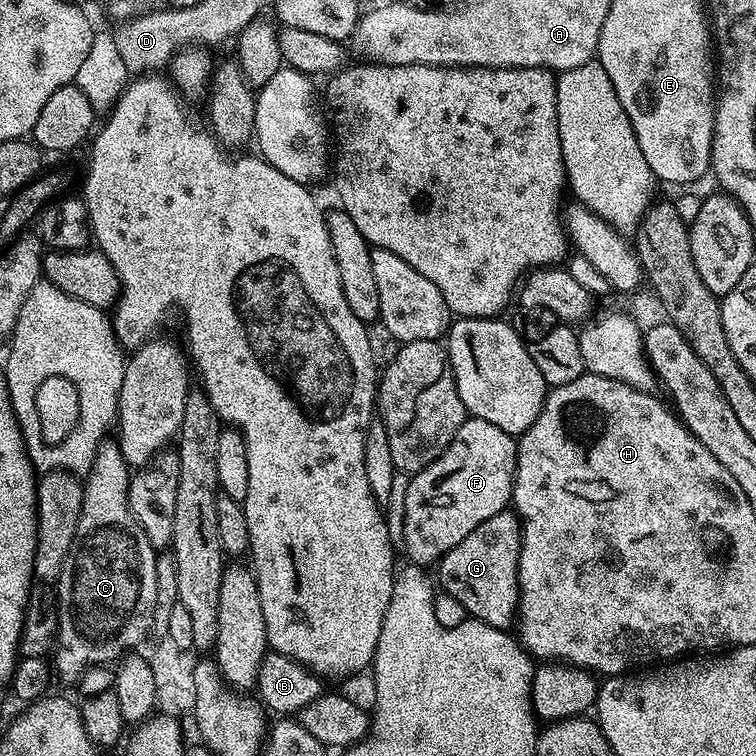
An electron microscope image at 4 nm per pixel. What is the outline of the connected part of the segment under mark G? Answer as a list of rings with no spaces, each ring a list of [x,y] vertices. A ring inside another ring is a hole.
[[[505,510],[486,518],[482,526],[470,530],[454,550],[438,562],[438,584],[450,598],[458,598],[466,606],[469,617],[495,628],[513,627],[520,607],[518,558],[520,557],[520,518],[515,511]],[[512,624],[512,625],[511,625]]]

